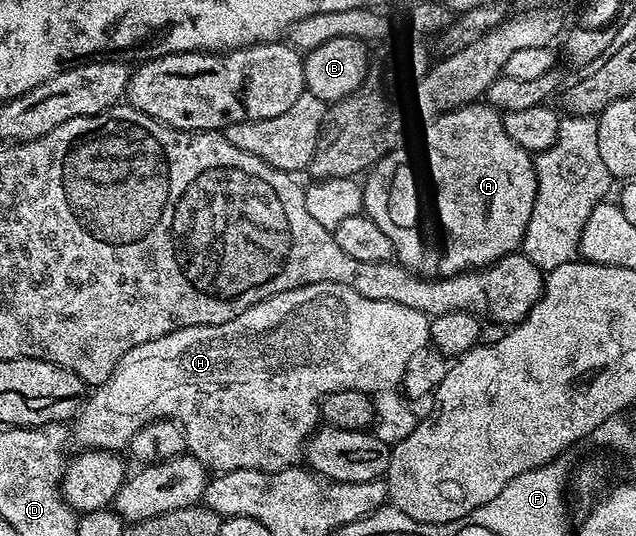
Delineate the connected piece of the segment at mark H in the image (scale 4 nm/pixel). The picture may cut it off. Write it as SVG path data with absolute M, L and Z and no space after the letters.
M319 282L318 284L303 285L301 288L289 289L285 293L277 293L266 300L251 305L239 318L222 320L215 324L200 324L199 326L187 326L174 332L168 332L165 336L155 338L151 342L143 342L123 358L115 366L115 370L107 378L107 382L96 389L97 392L86 399L82 409L75 417L75 440L89 450L121 450L128 445L131 437L143 426L147 426L153 420L175 420L183 422L187 429L187 448L193 457L204 464L206 469L214 473L230 472L231 470L263 470L264 472L278 472L284 468L292 468L302 459L305 451L305 442L318 427L321 420L321 401L328 392L339 390L359 390L376 394L378 392L394 391L402 383L404 372L408 363L412 361L412 355L420 348L430 343L429 338L430 317L425 316L419 310L411 310L411 306L403 306L399 302L380 301L363 297L355 290L345 285L337 285L335 282Z

